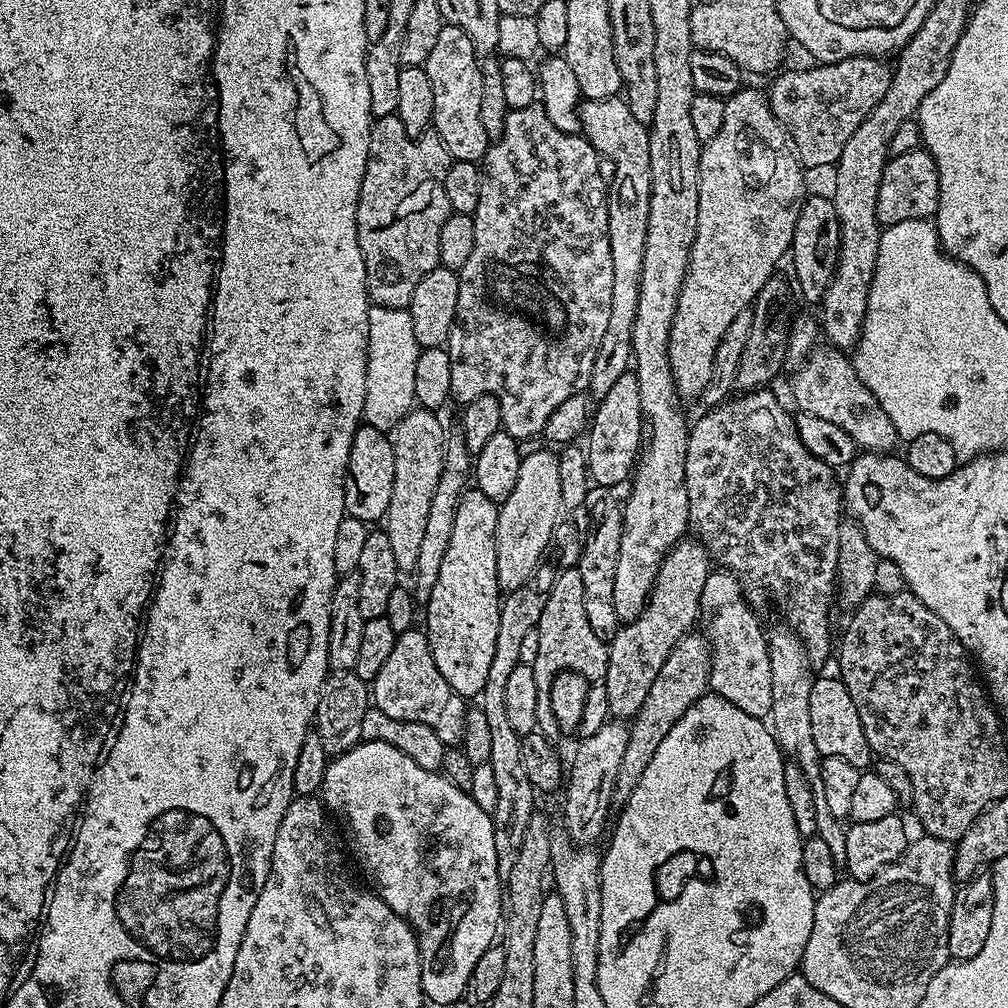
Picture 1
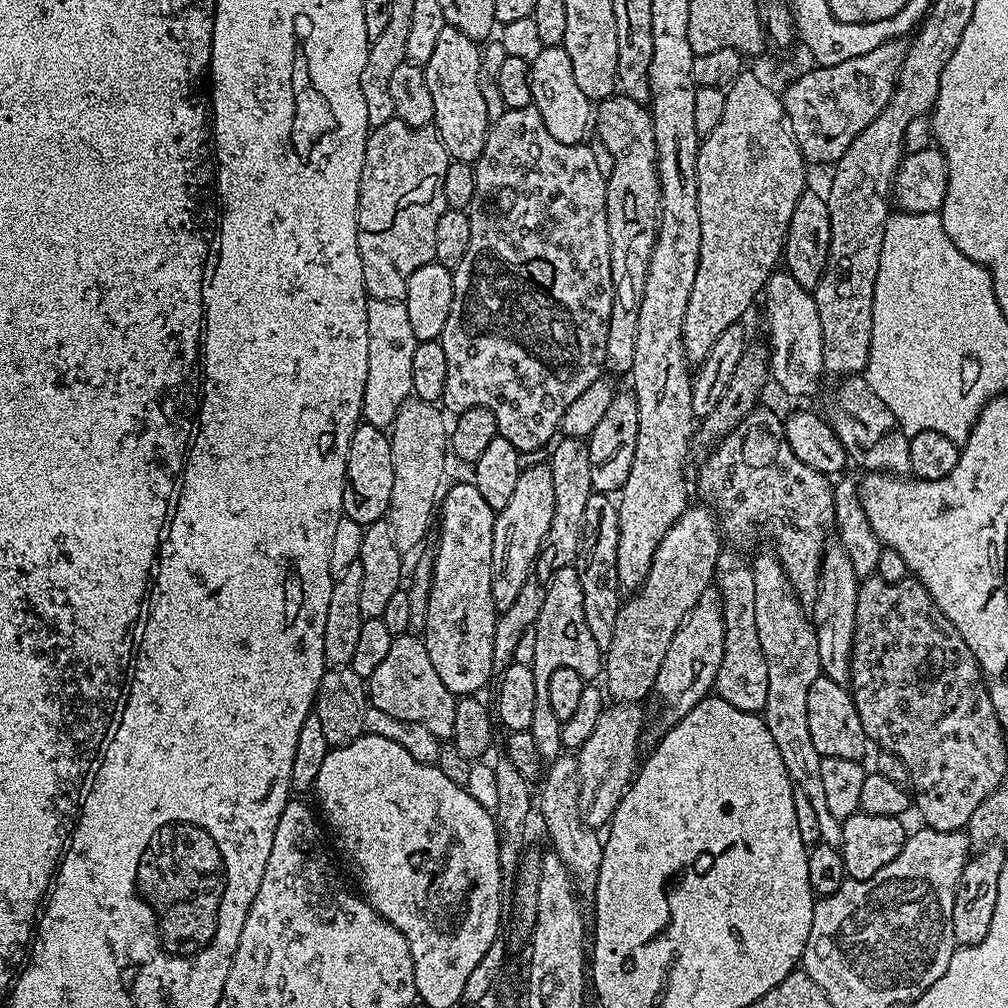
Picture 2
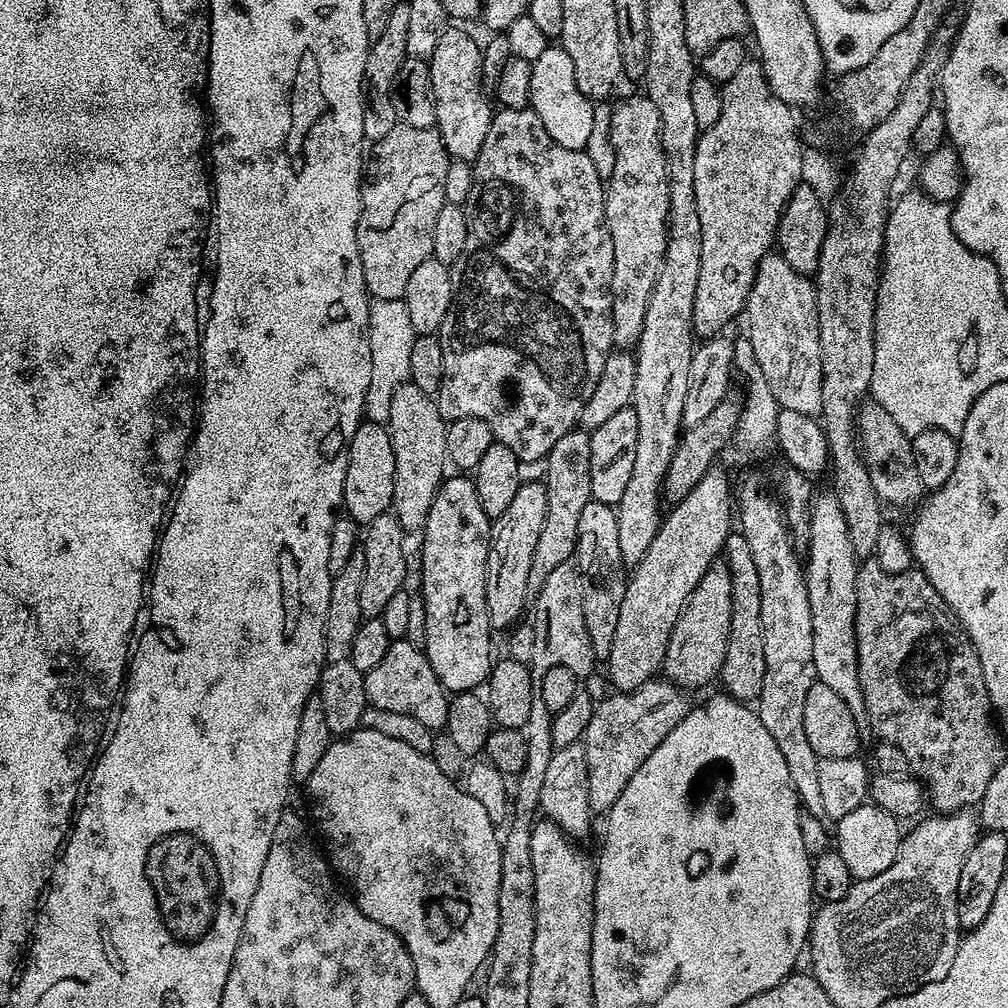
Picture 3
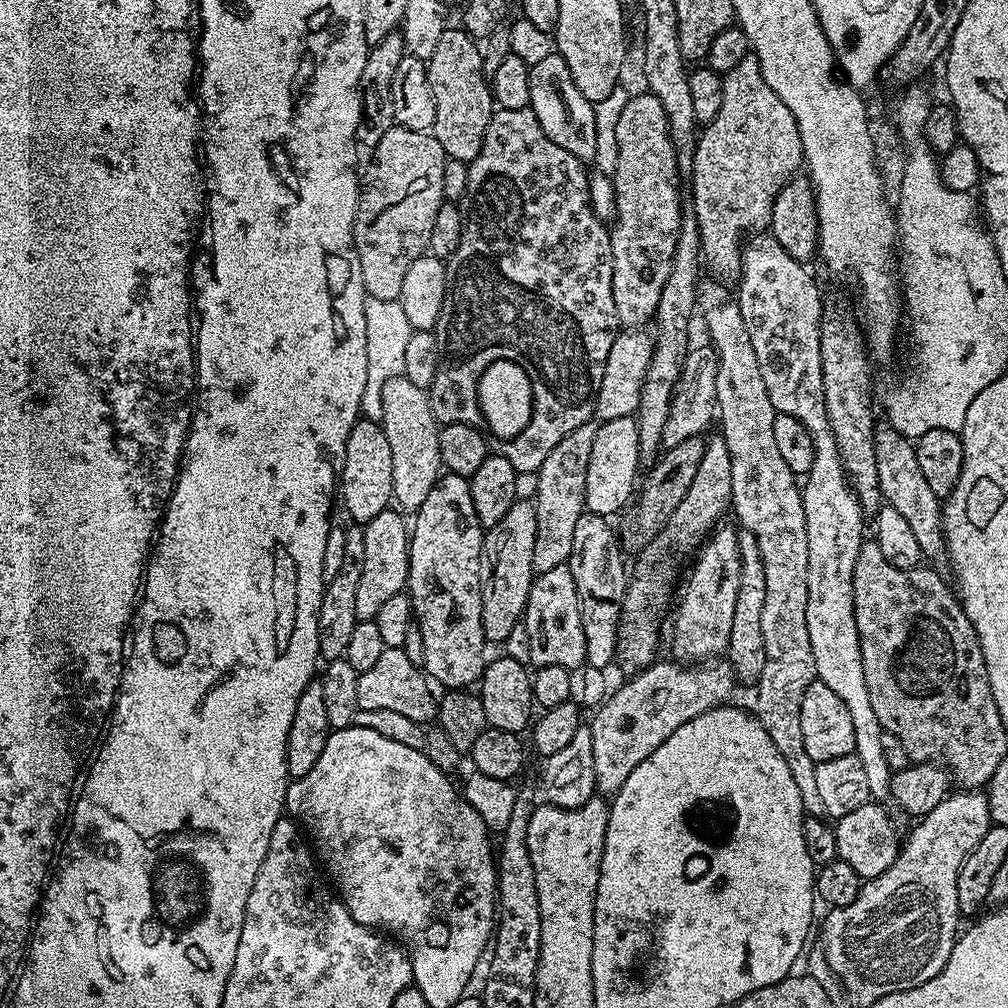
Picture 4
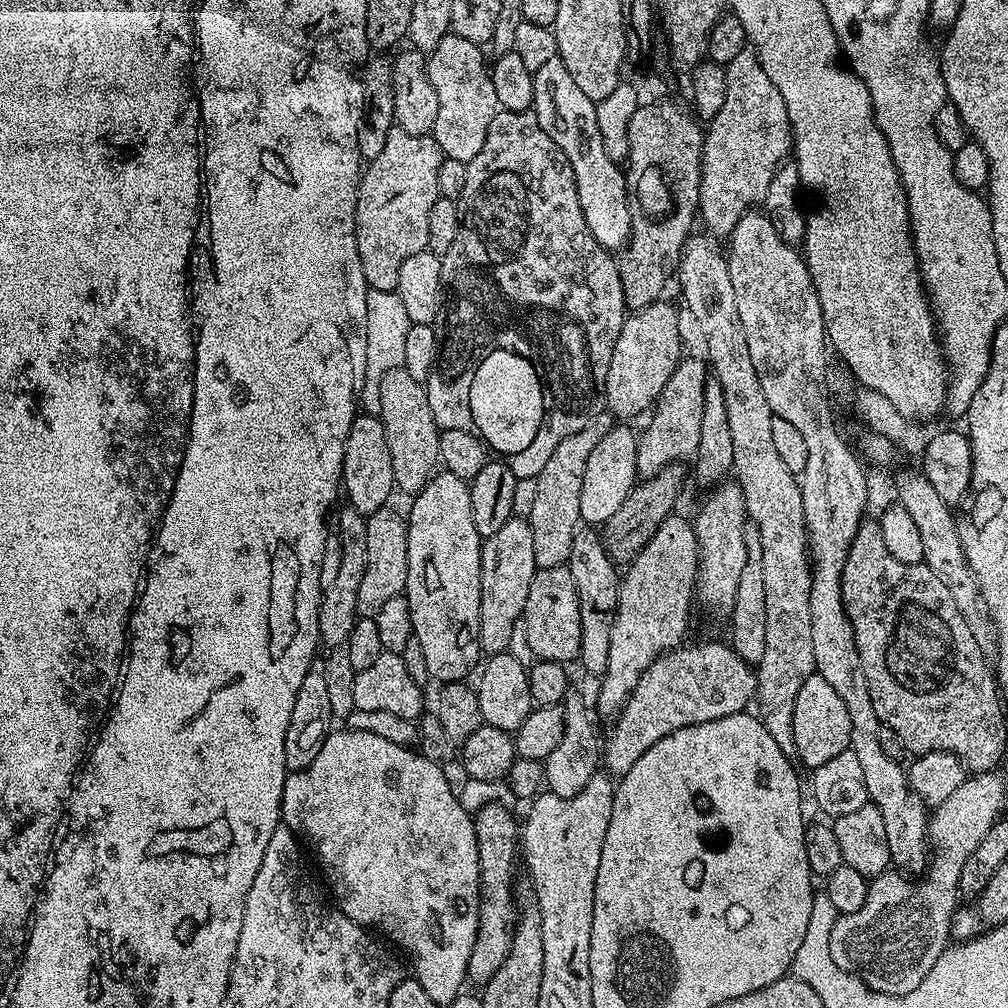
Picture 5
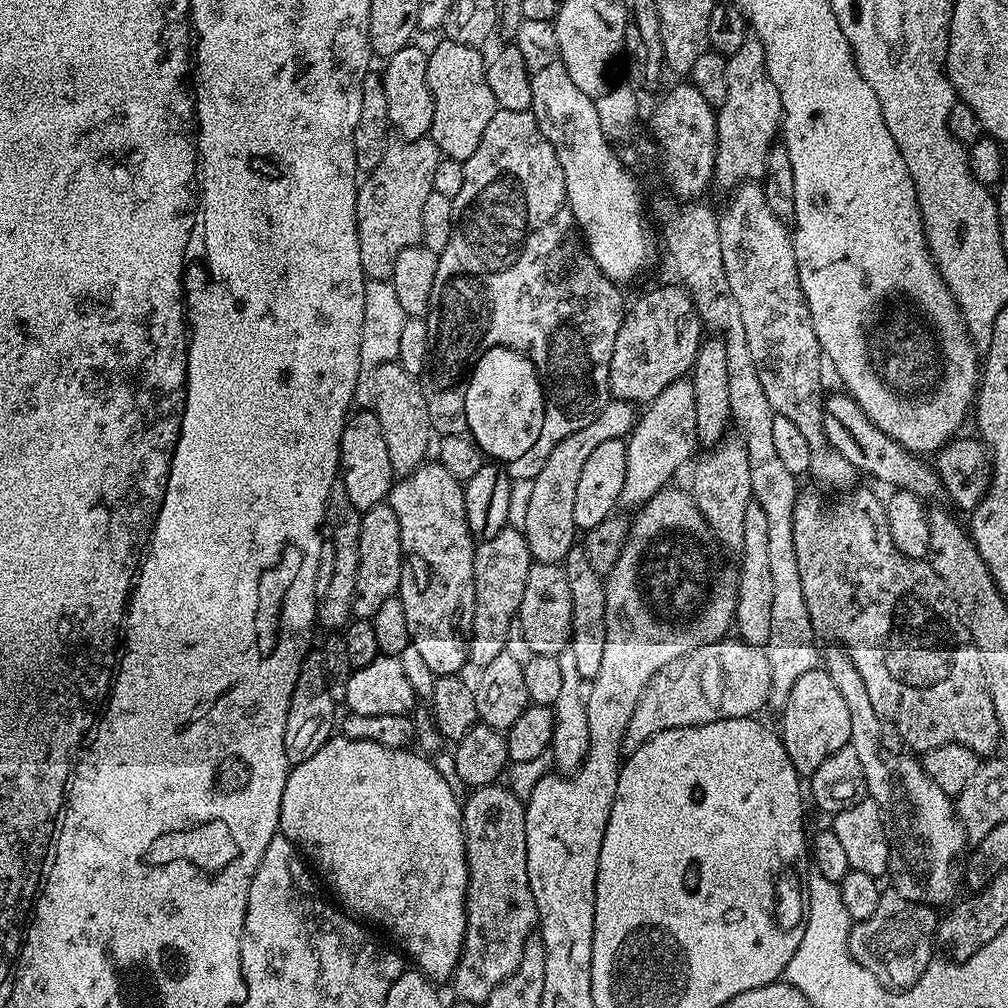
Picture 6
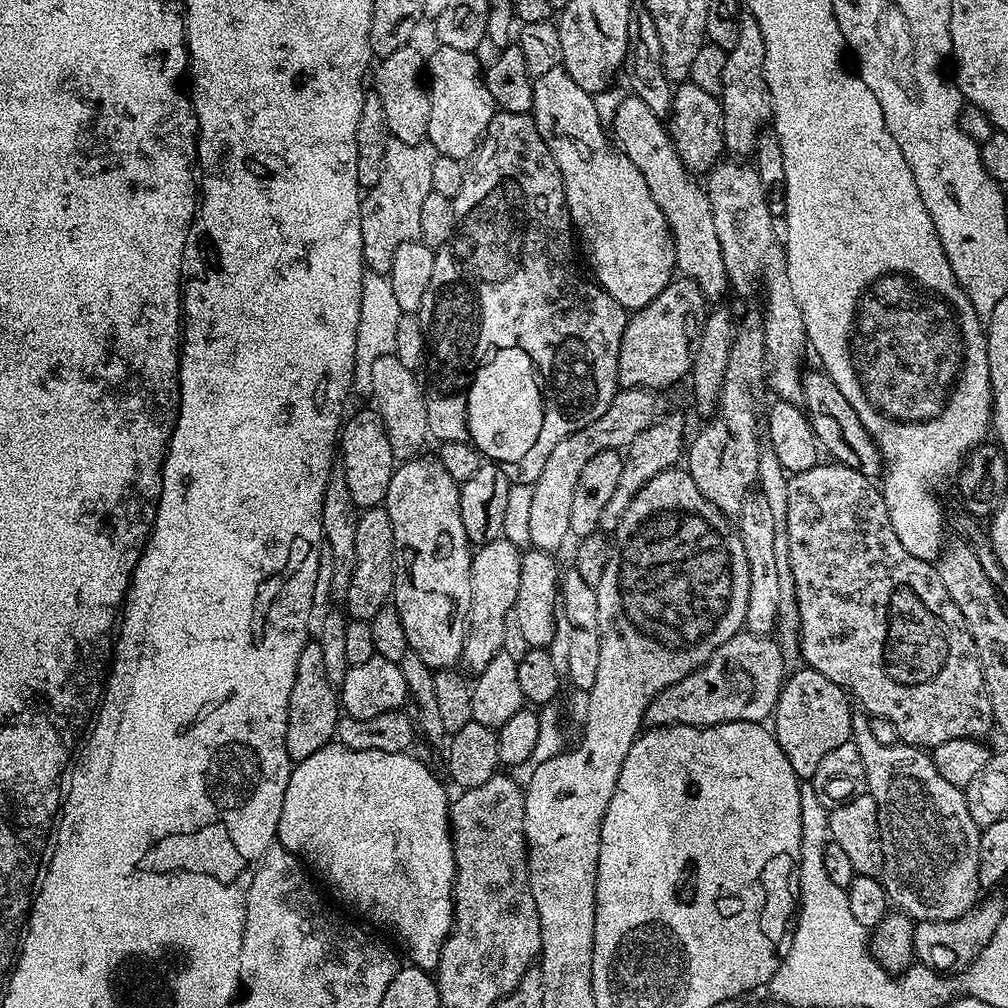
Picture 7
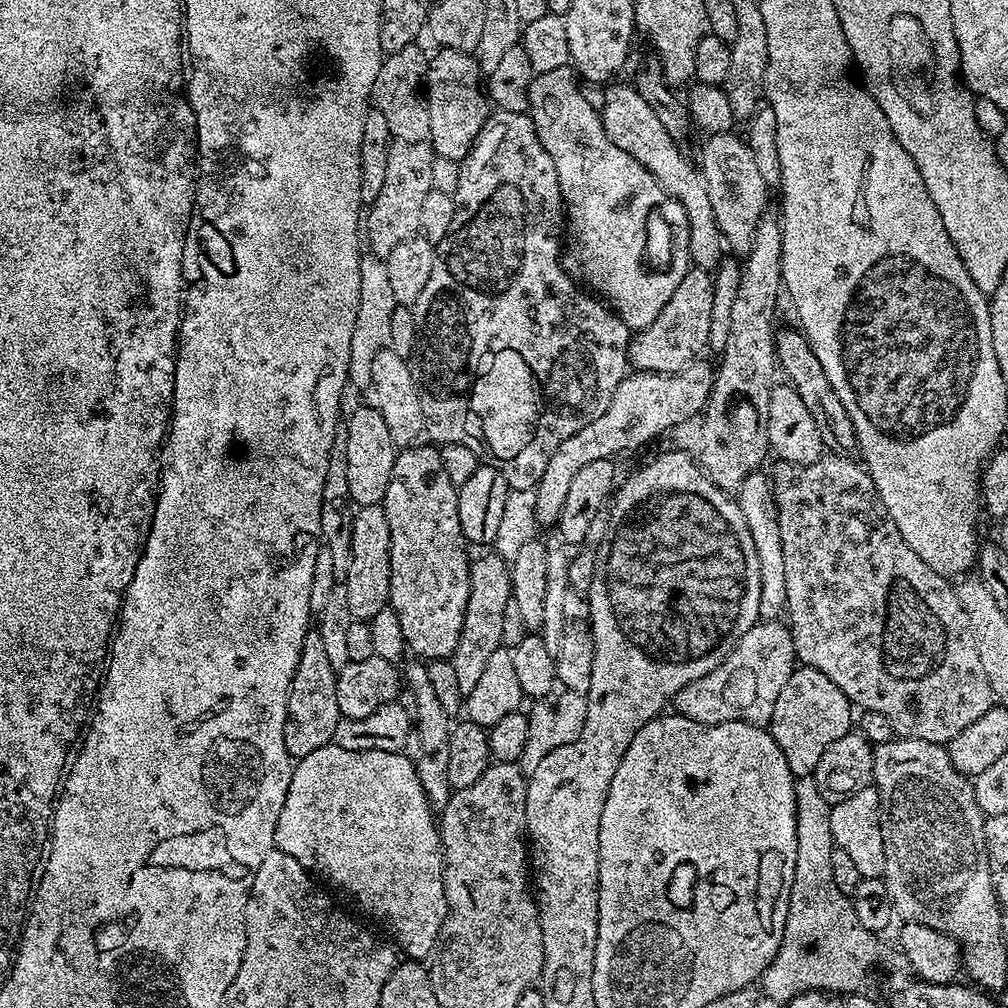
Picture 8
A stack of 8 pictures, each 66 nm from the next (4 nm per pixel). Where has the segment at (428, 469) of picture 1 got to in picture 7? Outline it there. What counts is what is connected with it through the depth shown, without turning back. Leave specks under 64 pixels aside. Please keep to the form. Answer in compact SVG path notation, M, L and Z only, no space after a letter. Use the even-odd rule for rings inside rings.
M395 354L386 358L378 358L374 362L374 370L370 370L372 383L371 403L376 413L386 426L386 438L390 442L390 450L397 461L413 459L421 455L424 439L429 439L428 415L424 401L424 388L416 381L417 373L411 368L402 366Z

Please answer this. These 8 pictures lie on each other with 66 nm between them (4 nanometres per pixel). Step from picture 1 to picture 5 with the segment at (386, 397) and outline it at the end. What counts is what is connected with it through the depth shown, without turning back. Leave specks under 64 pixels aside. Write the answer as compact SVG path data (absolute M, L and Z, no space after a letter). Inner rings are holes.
M368 289L366 294L366 374L358 397L359 407L365 413L379 413L382 406L380 397L382 378L386 378L390 370L404 367L406 330L410 330L411 325L410 314L406 314L406 306L398 293Z

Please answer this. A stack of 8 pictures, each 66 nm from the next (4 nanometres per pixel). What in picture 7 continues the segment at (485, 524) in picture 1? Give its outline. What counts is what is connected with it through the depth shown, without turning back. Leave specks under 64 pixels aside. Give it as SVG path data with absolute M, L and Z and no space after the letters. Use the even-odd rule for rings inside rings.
M427 454L405 460L395 465L390 486L384 495L382 507L390 514L394 526L396 547L396 577L392 587L391 603L401 615L409 649L434 670L456 668L464 639L468 633L468 611L470 610L470 566L473 549L462 526L460 509L460 485L446 474L446 466L438 458L432 460Z

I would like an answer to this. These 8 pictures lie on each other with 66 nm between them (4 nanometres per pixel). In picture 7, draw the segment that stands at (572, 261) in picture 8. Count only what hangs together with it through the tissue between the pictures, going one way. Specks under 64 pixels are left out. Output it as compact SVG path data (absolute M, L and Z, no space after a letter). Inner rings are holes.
M563 66L535 77L532 89L534 102L530 115L550 154L554 154L554 162L558 162L560 167L568 216L579 239L581 236L588 247L588 260L592 263L591 275L595 283L609 292L625 310L645 308L654 298L658 298L658 294L662 294L662 290L666 290L677 271L676 251L664 211L660 209L658 202L654 202L650 186L646 186L646 178L642 178L638 166L634 166L634 162L630 162L630 158L626 158L613 143L605 125L604 128L600 125L600 112L592 105L593 97L585 94L582 86L578 86L578 82L570 78Z

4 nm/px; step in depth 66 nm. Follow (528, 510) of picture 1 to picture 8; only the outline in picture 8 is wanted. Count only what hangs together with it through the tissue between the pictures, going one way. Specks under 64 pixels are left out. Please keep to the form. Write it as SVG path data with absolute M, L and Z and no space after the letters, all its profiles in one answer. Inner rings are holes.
M489 554L471 561L468 569L470 594L466 602L466 614L462 622L462 634L458 638L458 646L452 651L451 662L458 677L458 688L464 693L474 690L475 684L485 670L486 662L494 650L502 645L502 614L506 610L506 602L512 598L512 583L508 573L509 561L501 556Z

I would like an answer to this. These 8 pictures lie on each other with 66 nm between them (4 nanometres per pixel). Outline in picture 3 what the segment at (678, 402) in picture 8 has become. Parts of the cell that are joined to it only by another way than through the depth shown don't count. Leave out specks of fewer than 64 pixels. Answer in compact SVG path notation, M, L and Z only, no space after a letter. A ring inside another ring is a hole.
M573 430L562 434L558 442L548 452L548 474L543 483L546 486L546 522L542 522L542 534L538 534L538 546L534 546L534 562L530 566L529 593L535 594L542 590L542 582L546 582L547 576L555 570L559 564L571 561L576 554L576 539L578 538L578 517L586 502L592 499L590 490L590 442L591 435L584 430Z

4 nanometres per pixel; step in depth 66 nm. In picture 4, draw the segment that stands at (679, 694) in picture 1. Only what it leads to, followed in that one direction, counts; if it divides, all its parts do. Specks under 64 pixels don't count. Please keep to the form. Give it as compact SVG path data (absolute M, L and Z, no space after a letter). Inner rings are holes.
M717 527L700 545L700 561L693 566L684 584L684 597L676 608L676 625L672 628L671 655L677 661L708 662L723 657L728 651L734 605L738 599L738 582L742 582L742 562L738 554L737 529L724 527Z

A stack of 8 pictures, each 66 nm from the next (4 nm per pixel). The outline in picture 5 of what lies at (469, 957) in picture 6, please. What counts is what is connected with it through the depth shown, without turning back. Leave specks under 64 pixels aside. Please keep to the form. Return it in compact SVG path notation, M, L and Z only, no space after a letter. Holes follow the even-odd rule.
M501 804L482 806L480 812L475 813L476 837L478 838L478 866L480 867L480 921L478 934L474 938L474 950L470 950L470 966L468 967L467 983L483 986L496 973L498 966L506 958L510 950L510 942L516 925L516 906L512 899L514 881L517 879L516 860L518 864L518 820L512 817L513 813Z

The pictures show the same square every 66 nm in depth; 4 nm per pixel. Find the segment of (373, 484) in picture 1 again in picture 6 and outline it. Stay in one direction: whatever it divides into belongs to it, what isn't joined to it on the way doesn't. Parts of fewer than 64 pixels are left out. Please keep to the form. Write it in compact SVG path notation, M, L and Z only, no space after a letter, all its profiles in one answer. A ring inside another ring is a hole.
M356 410L349 415L342 430L338 476L346 486L346 494L350 494L350 502L358 506L361 514L376 504L385 503L392 490L394 473L390 466L390 453L386 450L386 438L382 438L382 426L375 411Z

